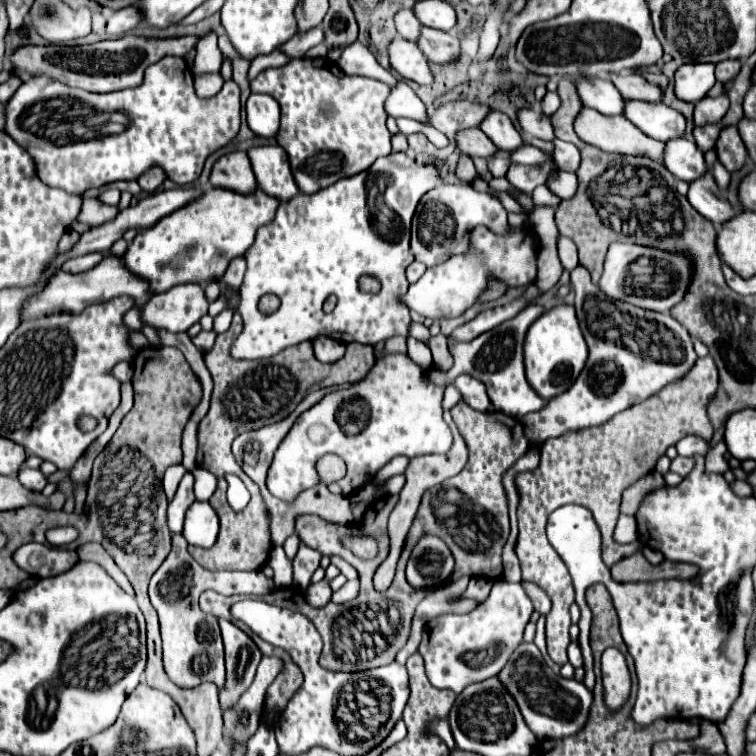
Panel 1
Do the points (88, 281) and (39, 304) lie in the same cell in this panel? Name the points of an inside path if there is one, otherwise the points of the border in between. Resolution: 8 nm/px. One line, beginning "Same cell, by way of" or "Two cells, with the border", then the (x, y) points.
Same cell, by way of (71, 293)

